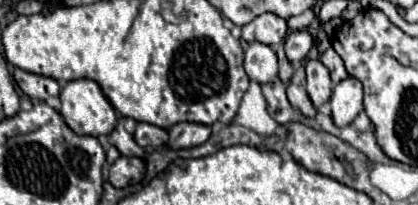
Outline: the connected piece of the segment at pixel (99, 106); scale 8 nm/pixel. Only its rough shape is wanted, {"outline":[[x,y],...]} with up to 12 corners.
{"outline":[[94,80],[60,92],[78,136],[110,134],[116,112]]}

